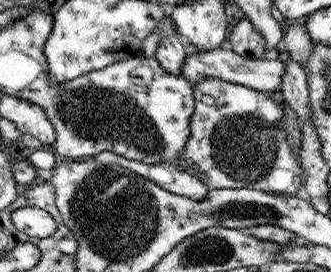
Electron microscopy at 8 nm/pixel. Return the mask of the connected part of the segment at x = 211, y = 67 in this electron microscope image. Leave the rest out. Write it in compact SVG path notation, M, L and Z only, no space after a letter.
M215 49L215 51L204 51L191 55L187 55L185 63L181 66L181 76L189 80L192 84L199 83L207 77L213 79L221 79L229 81L229 83L237 83L237 85L245 85L261 92L277 92L281 89L281 80L285 77L285 63L283 59L267 60L252 60L245 56L237 54L236 51L223 49Z

